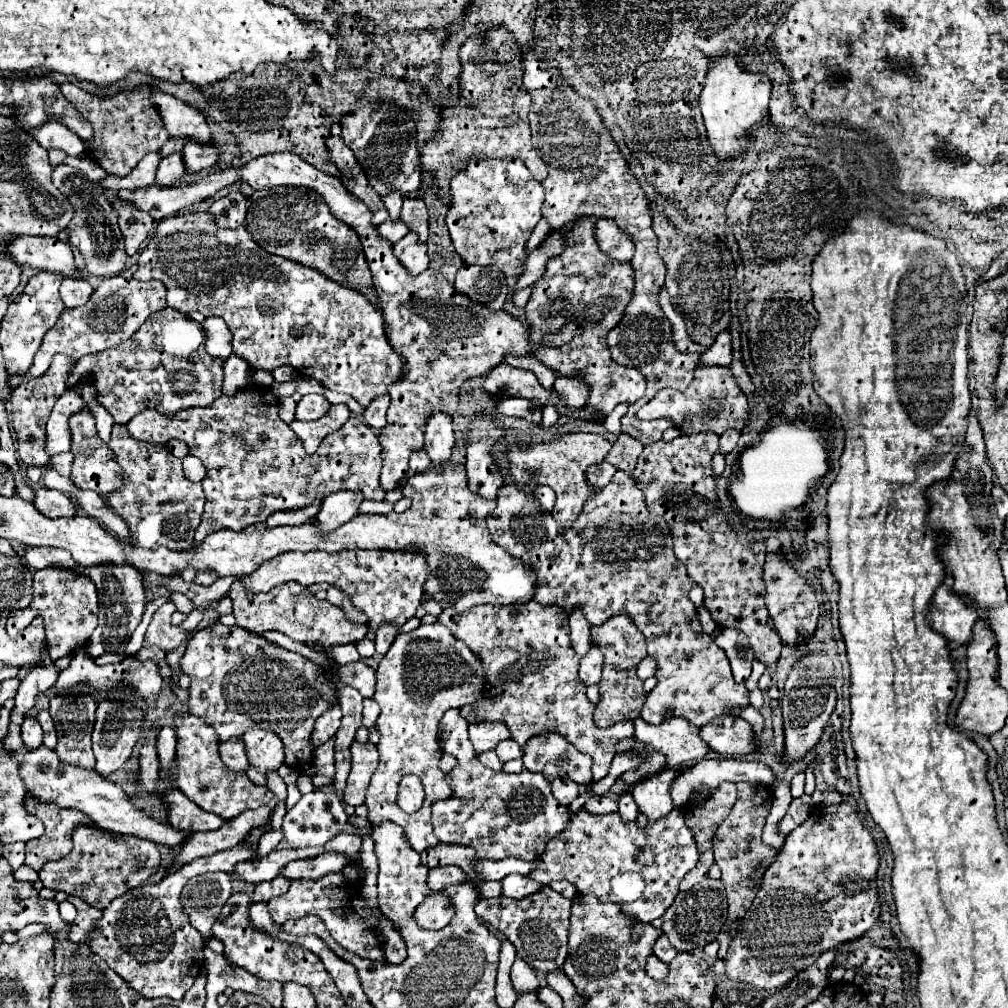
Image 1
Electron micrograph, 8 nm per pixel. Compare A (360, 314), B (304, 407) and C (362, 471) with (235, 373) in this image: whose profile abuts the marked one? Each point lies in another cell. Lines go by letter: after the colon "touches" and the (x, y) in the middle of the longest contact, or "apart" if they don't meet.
A: touches (242, 358)
B: apart
C: touches (233, 394)

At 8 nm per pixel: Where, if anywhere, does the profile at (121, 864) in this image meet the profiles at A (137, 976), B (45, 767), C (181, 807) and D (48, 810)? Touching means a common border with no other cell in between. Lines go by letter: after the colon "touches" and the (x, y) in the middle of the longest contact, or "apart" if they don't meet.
A: touches (120, 895)
B: touches (126, 834)
C: apart
D: touches (71, 845)

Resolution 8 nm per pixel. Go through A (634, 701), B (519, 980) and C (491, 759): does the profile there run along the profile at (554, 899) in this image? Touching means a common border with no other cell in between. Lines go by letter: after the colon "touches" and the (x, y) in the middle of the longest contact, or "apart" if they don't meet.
A: apart
B: touches (527, 963)
C: apart

